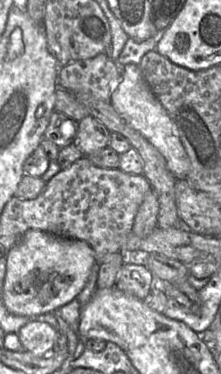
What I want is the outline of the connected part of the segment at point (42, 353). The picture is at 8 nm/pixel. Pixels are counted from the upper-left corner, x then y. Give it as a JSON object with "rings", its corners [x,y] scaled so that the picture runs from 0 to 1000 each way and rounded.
{"rings":[[[140,856],[77,890],[104,925],[104,939],[158,955],[204,957],[240,941],[262,885],[217,864]]]}

